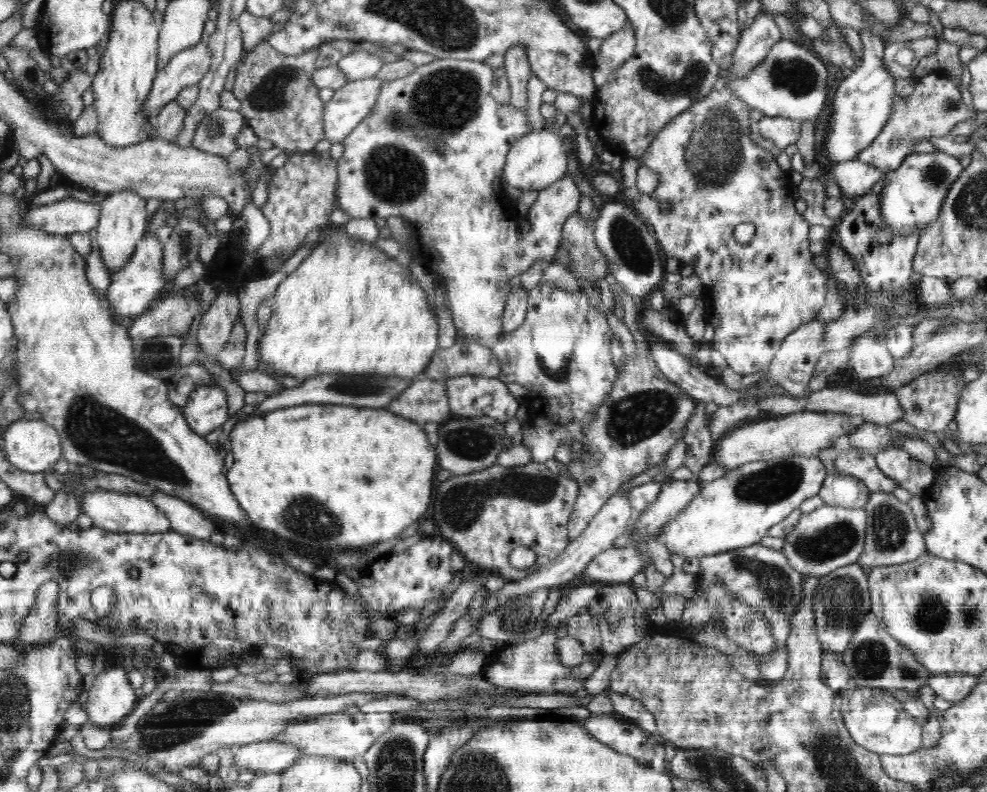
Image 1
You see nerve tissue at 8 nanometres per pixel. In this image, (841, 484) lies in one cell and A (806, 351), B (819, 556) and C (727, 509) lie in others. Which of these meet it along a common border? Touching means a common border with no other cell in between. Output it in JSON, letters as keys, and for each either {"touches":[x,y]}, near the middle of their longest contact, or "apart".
{"A":"apart","B":{"touches":[844,505]},"C":{"touches":[821,484]}}

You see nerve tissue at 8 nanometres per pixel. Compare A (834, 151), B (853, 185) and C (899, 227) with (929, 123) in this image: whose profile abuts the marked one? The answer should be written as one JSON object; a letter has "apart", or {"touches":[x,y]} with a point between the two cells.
{"A":{"touches":[881,130]},"B":{"touches":[870,165]},"C":{"touches":[900,165]}}

